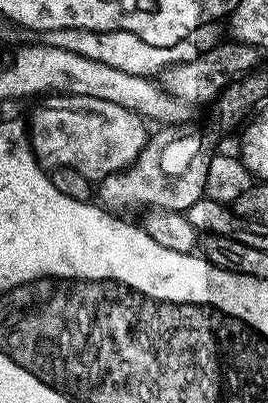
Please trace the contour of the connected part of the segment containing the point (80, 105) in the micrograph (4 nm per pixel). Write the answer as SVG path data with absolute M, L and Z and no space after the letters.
M84 94L51 96L44 102L47 103L32 112L31 122L29 121L31 150L35 153L39 165L44 168L64 166L81 172L81 176L86 178L100 180L110 173L117 173L132 166L146 146L149 137L148 123L129 108L121 108L121 104L109 104L109 100L97 100Z

